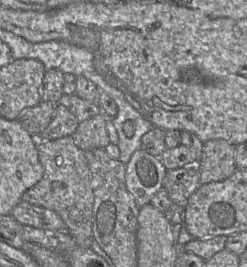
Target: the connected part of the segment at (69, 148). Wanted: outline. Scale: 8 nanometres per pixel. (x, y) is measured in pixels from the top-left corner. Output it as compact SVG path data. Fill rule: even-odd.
M70 136L49 141L39 140L37 150L43 166L43 177L24 192L22 201L56 212L64 221L66 230L76 245L84 249L91 248L94 240L92 232L94 194L85 151L81 150Z

